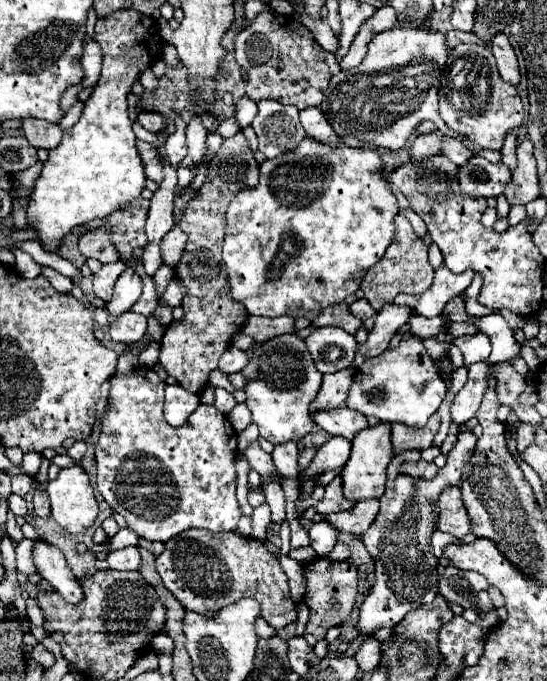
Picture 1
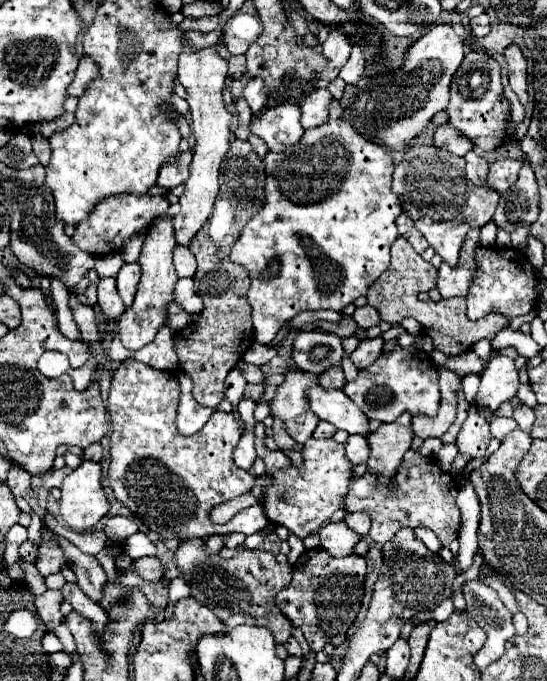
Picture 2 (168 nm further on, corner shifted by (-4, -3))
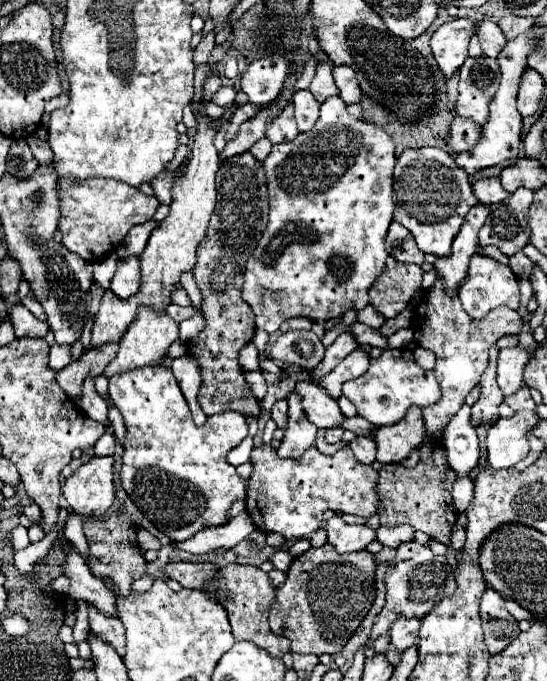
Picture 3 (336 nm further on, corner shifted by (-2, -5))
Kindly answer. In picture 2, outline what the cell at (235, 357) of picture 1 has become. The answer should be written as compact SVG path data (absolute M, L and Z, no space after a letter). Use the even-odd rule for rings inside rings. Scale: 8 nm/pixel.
M240 360L238 370L242 372L242 376L244 376L250 384L260 384L260 382L264 380L264 372L262 372L260 366L254 366L254 364L248 364L248 362Z

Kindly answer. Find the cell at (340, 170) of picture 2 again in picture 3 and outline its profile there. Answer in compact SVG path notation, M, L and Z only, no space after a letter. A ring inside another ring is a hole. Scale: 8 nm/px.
M340 96L328 98L320 106L320 118L314 124L310 132L298 134L294 142L286 144L276 144L270 152L270 156L264 160L266 168L266 178L268 178L268 196L270 196L270 216L268 216L268 228L264 230L254 254L246 262L246 272L244 272L244 286L242 286L242 298L244 302L250 304L250 308L256 314L256 326L266 330L268 334L274 334L280 324L288 318L294 316L304 316L310 320L330 320L330 318L342 318L346 310L362 310L370 298L368 298L368 288L372 282L382 274L384 270L384 260L388 256L384 248L384 238L388 232L388 226L392 222L392 210L394 210L394 198L392 198L392 172L394 172L396 156L394 156L394 142L392 138L376 124L352 118L346 110L346 104L342 102Z

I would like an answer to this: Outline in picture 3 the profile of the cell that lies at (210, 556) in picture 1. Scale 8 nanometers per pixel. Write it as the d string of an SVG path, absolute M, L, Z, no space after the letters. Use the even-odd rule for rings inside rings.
M228 564L220 570L220 578L218 582L214 582L214 588L216 588L214 592L212 590L206 592L218 598L228 610L232 634L236 640L254 642L258 648L266 650L272 658L282 658L286 652L290 652L290 642L284 636L274 636L274 632L268 626L268 610L276 598L276 588L270 584L266 572L262 572L258 566Z

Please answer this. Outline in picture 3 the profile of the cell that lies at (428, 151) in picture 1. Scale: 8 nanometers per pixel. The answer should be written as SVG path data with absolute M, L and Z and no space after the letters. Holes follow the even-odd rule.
M456 118L452 122L452 128L450 128L450 146L452 150L458 154L458 152L464 152L464 150L470 150L480 138L480 126L474 126L468 118Z

